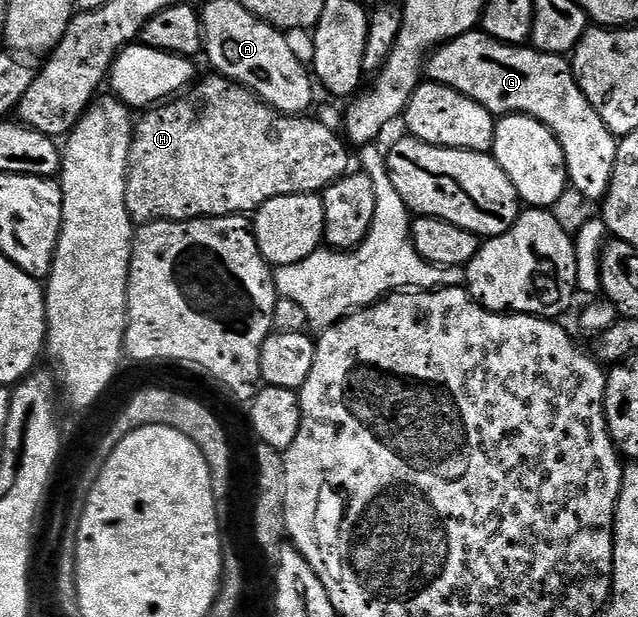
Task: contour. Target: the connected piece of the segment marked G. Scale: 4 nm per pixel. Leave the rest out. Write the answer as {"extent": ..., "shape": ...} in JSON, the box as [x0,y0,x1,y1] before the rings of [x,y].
{"extent":[425,30,619,202],"shape":[[[472,30],[434,49],[426,61],[425,76],[473,98],[473,102],[481,102],[496,117],[518,114],[541,121],[563,148],[570,187],[592,202],[606,196],[619,140],[601,122],[601,114],[589,106],[589,98],[585,98],[564,57],[537,52],[530,46],[502,44],[481,30]]]}

